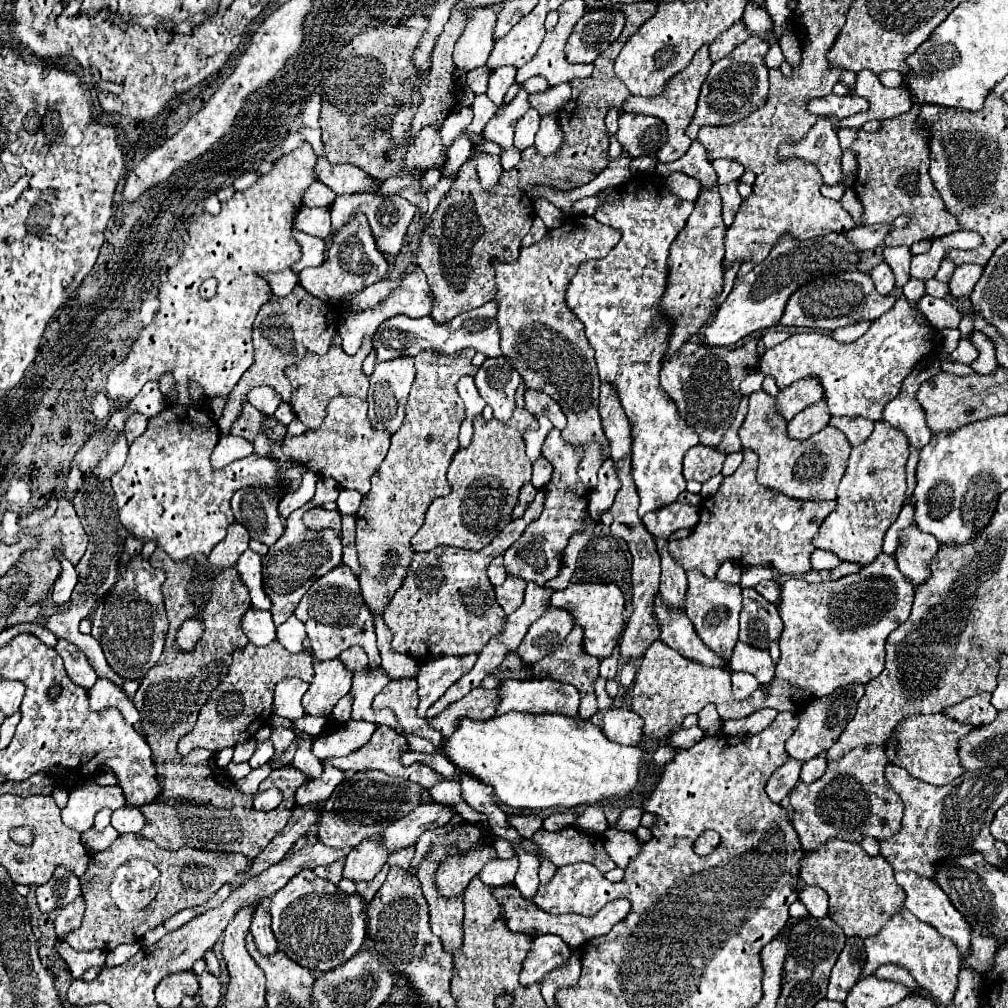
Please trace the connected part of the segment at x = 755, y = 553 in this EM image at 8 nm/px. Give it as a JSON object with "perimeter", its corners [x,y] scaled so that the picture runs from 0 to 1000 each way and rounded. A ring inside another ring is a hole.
{"perimeter":[[[739,447],[737,459],[733,461],[733,465],[725,473],[717,475],[715,485],[707,493],[697,495],[695,515],[689,521],[688,529],[682,535],[664,537],[664,547],[666,547],[668,555],[680,566],[691,564],[691,566],[697,566],[697,570],[701,570],[705,574],[705,572],[709,572],[711,564],[719,557],[729,557],[733,561],[743,561],[743,563],[765,561],[767,564],[771,564],[773,568],[779,568],[779,570],[795,570],[795,568],[805,566],[805,559],[803,559],[803,553],[807,549],[805,535],[811,531],[813,519],[816,519],[816,515],[828,505],[830,499],[828,497],[793,497],[793,495],[785,495],[769,485],[761,485],[751,479],[749,463],[751,463],[751,451],[745,447]]]}

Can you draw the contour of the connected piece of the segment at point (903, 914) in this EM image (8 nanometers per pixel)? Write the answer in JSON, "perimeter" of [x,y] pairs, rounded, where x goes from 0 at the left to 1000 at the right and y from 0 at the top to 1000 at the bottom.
{"perimeter":[[[896,902],[888,906],[870,928],[860,930],[858,943],[860,943],[860,955],[856,959],[854,971],[866,967],[878,955],[890,955],[908,969],[912,979],[918,985],[922,985],[928,991],[928,995],[932,997],[945,995],[949,983],[949,965],[953,961],[953,945],[943,932],[936,930],[924,918],[912,914],[904,904]]]}

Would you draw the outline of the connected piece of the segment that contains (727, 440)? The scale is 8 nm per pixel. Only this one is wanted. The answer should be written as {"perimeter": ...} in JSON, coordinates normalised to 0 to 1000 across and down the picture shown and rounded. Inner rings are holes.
{"perimeter":[[[741,394],[735,396],[733,406],[731,406],[731,412],[729,412],[729,416],[727,416],[723,428],[721,428],[721,430],[717,432],[717,436],[713,438],[711,447],[719,449],[719,451],[721,451],[721,449],[731,449],[731,447],[733,447],[733,434],[731,434],[731,428],[733,428],[737,416],[739,416],[739,410],[741,410]]]}

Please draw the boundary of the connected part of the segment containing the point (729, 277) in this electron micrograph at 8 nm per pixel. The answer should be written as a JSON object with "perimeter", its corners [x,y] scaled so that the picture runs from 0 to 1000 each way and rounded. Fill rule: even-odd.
{"perimeter":[[[727,261],[725,265],[717,265],[717,289],[713,293],[713,297],[719,297],[725,289],[725,283],[729,281],[729,275],[731,275],[731,269],[733,269],[733,261]]]}

